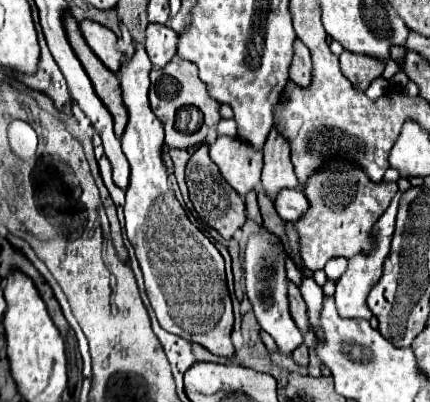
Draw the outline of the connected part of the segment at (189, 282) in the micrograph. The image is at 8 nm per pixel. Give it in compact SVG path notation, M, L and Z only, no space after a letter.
M135 45L133 59L125 61L119 71L121 91L123 91L123 103L129 113L129 123L125 127L125 133L121 137L123 153L131 165L131 177L127 187L127 199L125 199L125 231L129 237L129 243L135 247L135 255L139 261L139 267L145 277L145 289L147 297L151 301L151 307L155 309L155 315L161 323L161 327L169 333L175 333L191 343L199 343L207 347L215 355L231 355L233 343L231 343L231 329L233 329L233 309L231 309L231 297L225 281L225 267L223 257L217 251L217 247L187 219L185 209L175 199L173 187L167 179L167 169L163 163L163 125L153 115L149 107L149 71L151 61L145 53L143 45Z

